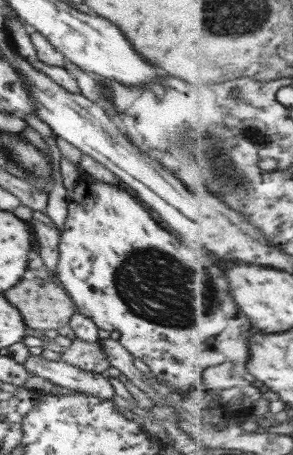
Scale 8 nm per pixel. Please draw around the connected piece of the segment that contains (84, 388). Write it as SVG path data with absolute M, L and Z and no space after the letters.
M30 355L23 363L27 371L43 377L61 388L85 392L102 399L112 399L116 394L109 379L102 373L91 372L63 361L51 361L43 356Z

